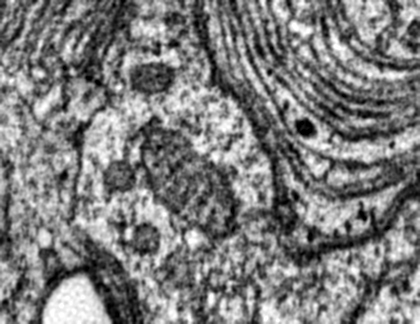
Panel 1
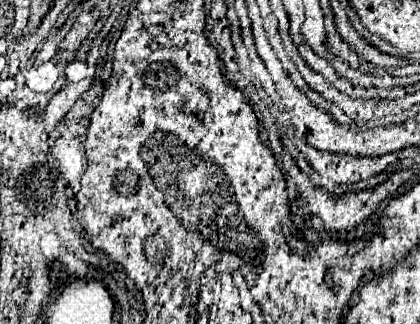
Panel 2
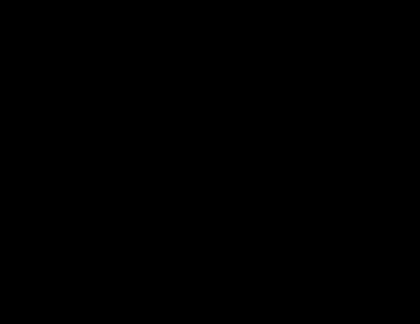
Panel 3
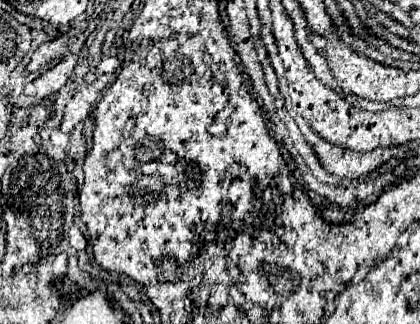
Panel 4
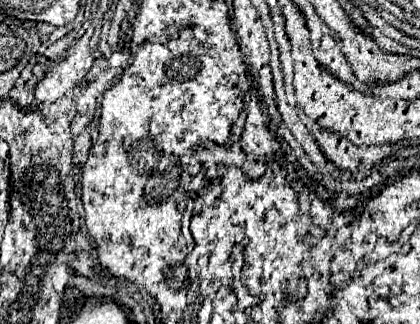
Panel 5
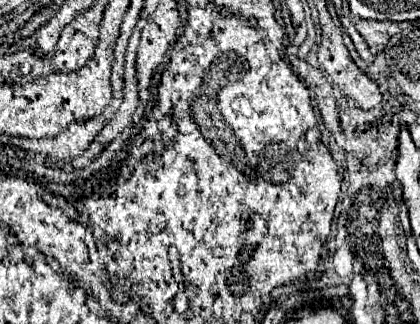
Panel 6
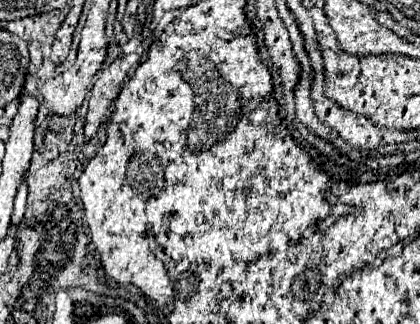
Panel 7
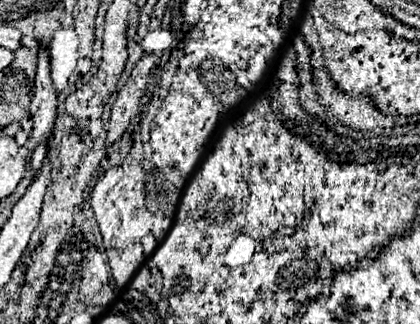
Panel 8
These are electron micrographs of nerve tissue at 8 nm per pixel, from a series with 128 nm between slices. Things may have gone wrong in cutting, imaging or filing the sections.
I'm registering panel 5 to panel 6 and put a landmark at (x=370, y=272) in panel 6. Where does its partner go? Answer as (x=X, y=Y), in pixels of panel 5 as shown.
(x=49, y=272)

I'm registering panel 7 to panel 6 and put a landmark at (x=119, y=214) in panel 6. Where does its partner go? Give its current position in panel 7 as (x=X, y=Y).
(x=300, y=214)

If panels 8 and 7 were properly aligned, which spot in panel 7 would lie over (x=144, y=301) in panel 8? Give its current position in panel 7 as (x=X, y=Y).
(x=153, y=307)

